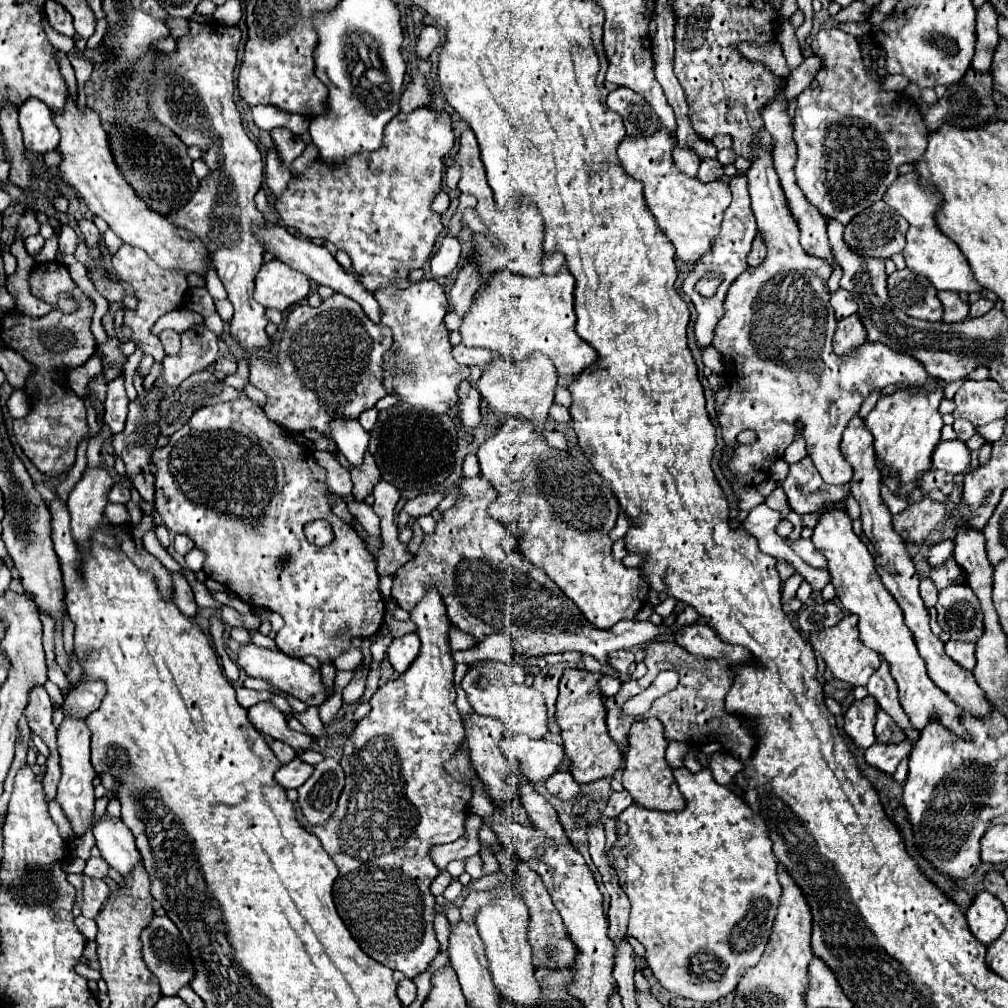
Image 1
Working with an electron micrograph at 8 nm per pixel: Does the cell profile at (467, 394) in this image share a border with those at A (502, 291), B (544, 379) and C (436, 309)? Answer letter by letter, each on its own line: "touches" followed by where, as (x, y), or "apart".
A: apart
B: touches (478, 390)
C: touches (459, 385)

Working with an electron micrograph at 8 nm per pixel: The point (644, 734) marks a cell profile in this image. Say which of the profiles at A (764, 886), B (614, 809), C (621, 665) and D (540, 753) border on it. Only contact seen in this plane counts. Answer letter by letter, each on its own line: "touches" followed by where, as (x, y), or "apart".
A: touches (667, 811)
B: touches (630, 795)
C: apart
D: apart

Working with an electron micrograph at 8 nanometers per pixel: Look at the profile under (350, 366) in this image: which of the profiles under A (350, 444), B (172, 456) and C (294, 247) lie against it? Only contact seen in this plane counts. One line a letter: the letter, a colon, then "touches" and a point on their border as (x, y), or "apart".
A: touches (336, 420)
B: touches (275, 422)
C: touches (359, 306)

